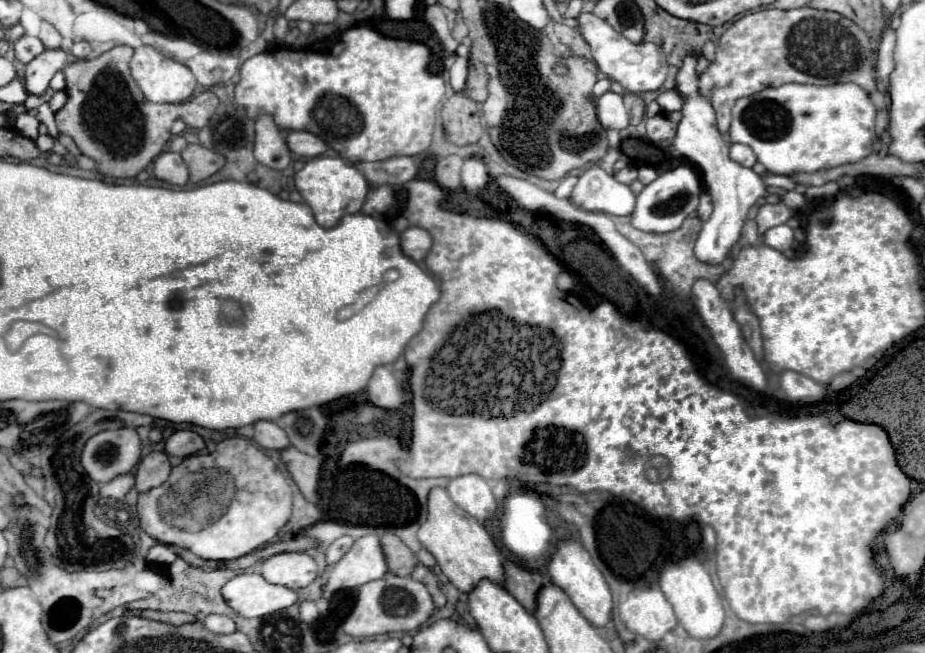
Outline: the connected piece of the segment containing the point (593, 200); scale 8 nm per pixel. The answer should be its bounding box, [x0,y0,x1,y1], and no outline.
[572,168,636,216]

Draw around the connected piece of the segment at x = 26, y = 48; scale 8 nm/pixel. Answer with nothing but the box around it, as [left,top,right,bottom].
[14,36,44,62]

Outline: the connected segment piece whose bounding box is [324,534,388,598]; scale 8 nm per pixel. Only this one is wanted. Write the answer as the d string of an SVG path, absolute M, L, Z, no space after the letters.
M370 534L358 538L352 548L334 564L330 580L324 588L324 598L330 598L336 590L358 588L370 580L378 580L388 572L382 552L380 536Z

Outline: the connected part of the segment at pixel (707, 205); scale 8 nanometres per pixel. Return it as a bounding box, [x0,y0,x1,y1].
[698,192,712,222]

